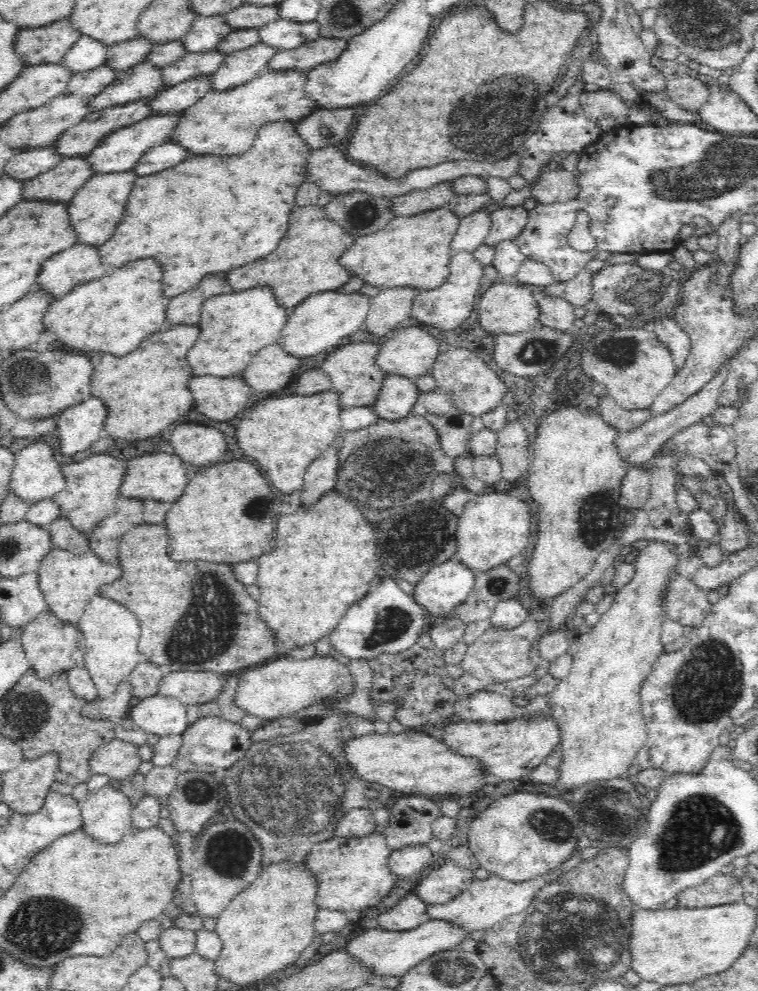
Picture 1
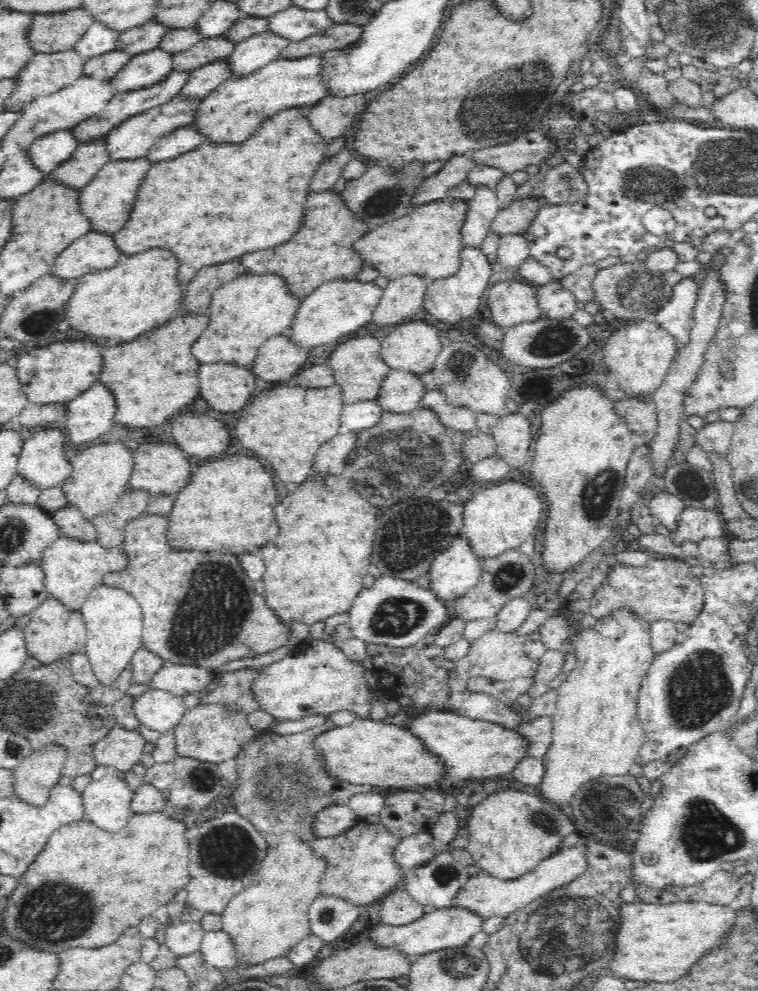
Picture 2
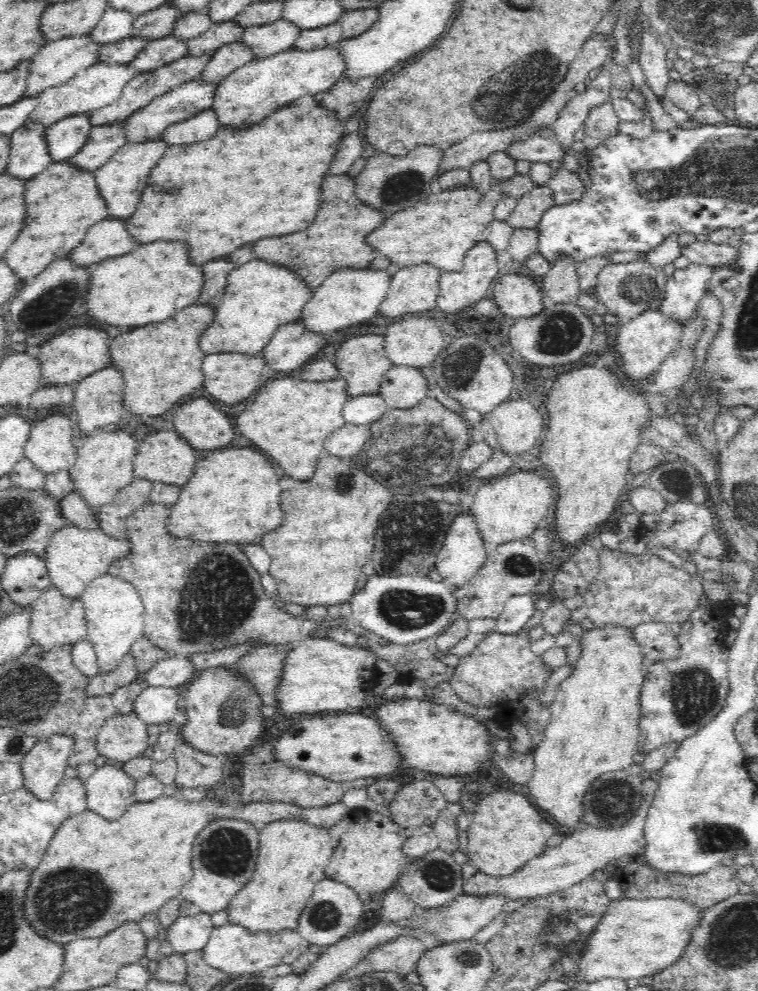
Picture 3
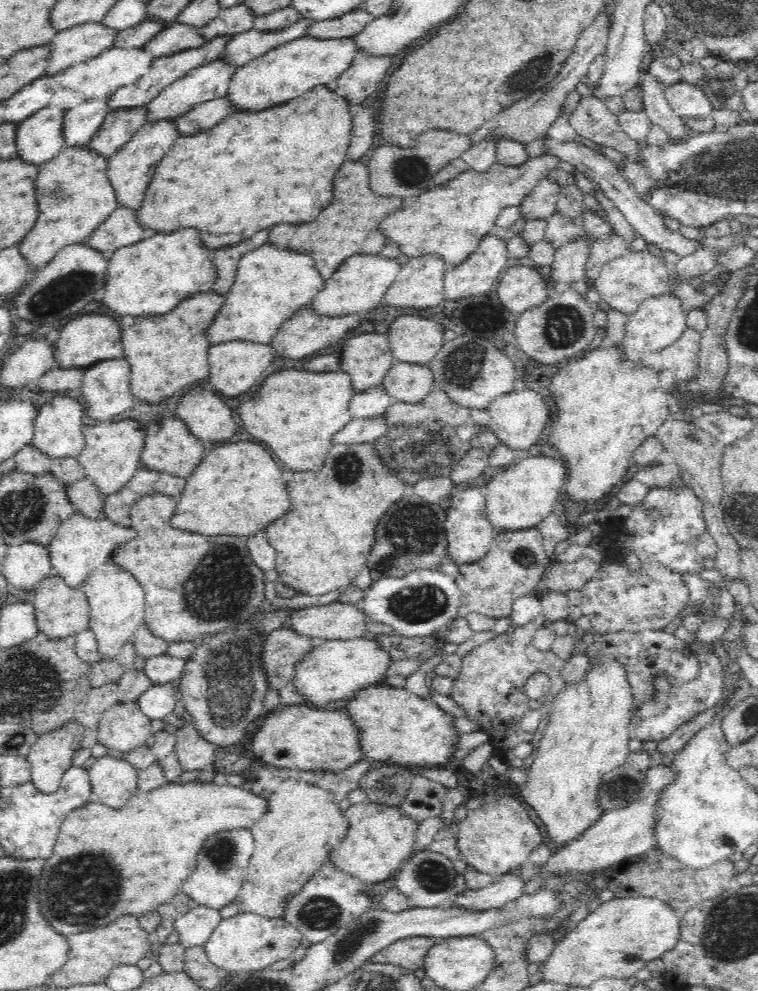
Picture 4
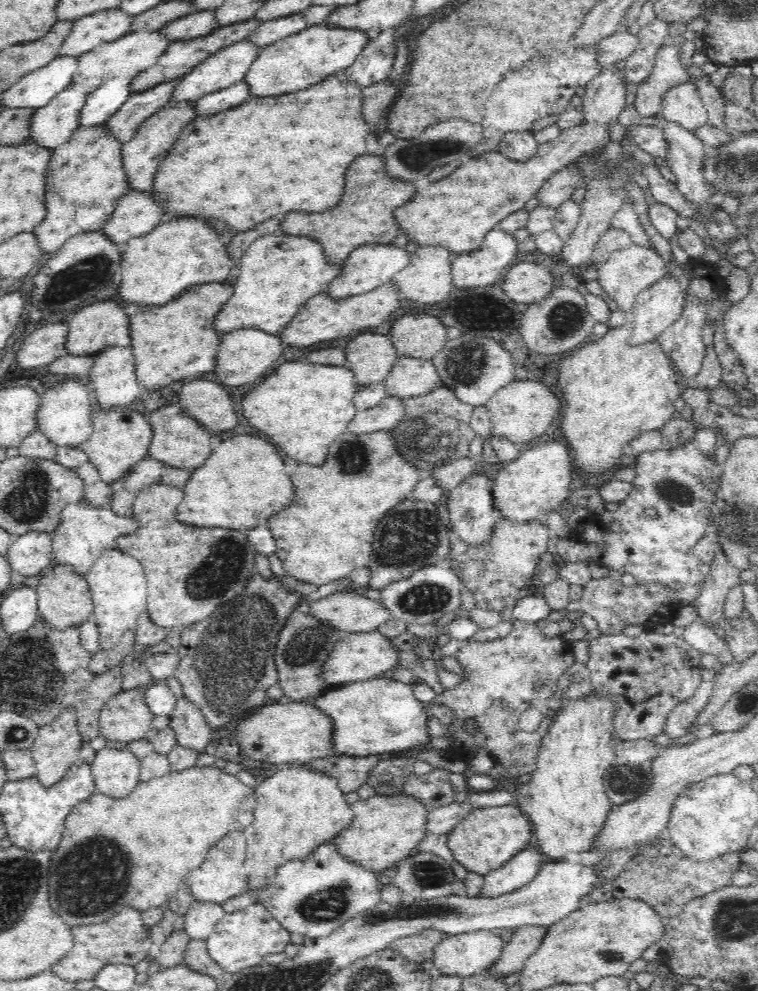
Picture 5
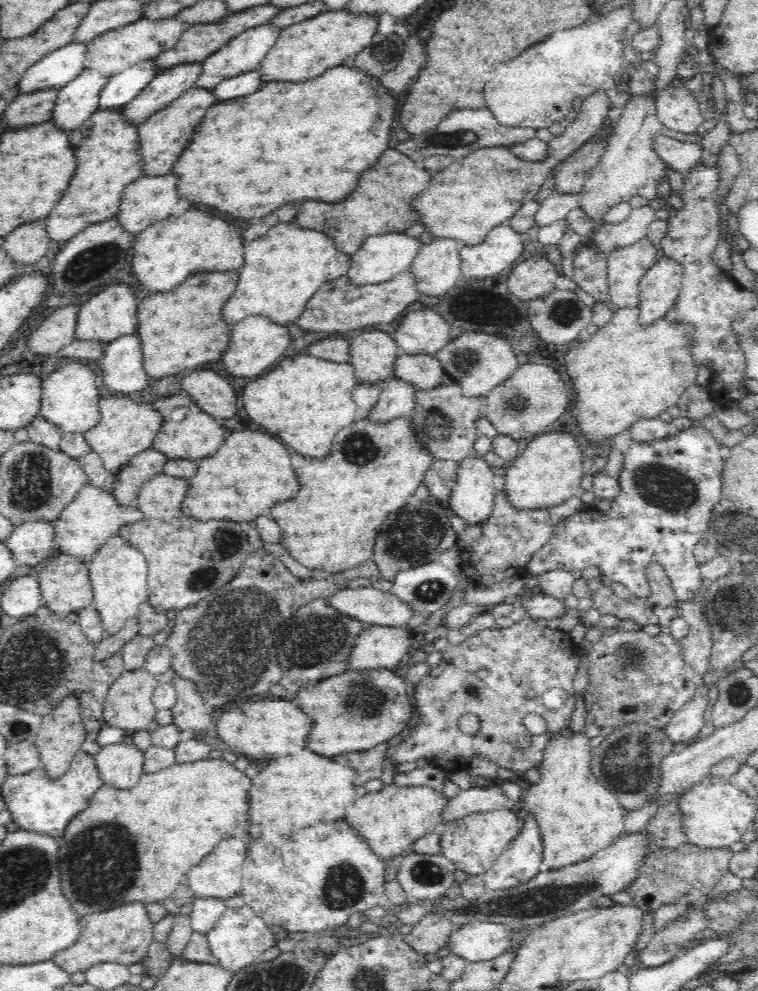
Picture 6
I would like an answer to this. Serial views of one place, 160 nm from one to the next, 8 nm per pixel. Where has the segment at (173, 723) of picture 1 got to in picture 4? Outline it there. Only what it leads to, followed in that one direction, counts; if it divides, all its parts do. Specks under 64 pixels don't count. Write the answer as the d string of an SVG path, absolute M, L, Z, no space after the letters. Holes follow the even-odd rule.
M176 684L153 685L137 700L142 715L153 720L164 720L172 714L179 698Z

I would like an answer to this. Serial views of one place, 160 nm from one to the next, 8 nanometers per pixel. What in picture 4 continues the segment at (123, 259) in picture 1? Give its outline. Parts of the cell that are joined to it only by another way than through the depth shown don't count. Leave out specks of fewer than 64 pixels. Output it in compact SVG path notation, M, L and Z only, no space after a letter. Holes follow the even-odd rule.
M331 85L316 86L316 88L310 89L306 94L301 94L290 100L288 104L278 106L274 110L266 110L262 114L233 111L222 122L218 122L212 128L212 132L204 130L204 132L200 132L200 134L194 136L178 137L178 140L170 147L166 156L156 167L154 177L146 190L142 207L140 207L140 210L135 211L138 224L148 234L159 233L166 235L186 228L196 228L200 232L200 240L202 240L204 248L212 253L213 251L238 244L240 240L252 238L256 232L271 229L270 226L276 226L276 224L284 224L286 222L286 224L298 225L312 222L330 204L330 178L336 174L336 170L340 168L340 164L346 158L346 150L348 150L348 144L350 144L350 140L348 140L348 136L350 136L350 124L352 124L352 116L348 114L352 110L348 110L348 108L346 100L338 96L332 90Z

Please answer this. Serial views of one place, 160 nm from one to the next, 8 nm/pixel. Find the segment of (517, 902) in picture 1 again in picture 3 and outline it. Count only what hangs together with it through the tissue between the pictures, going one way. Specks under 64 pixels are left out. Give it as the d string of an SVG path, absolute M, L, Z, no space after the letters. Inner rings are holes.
M644 779L641 792L642 802L630 822L616 828L596 828L595 826L581 826L564 840L532 860L529 860L517 873L506 877L491 877L484 873L476 873L466 879L463 892L467 896L503 896L505 902L518 902L528 898L538 899L559 890L566 890L574 884L588 878L595 870L610 869L615 863L625 859L639 857L645 846L643 828L647 812L654 801L658 784L655 780Z

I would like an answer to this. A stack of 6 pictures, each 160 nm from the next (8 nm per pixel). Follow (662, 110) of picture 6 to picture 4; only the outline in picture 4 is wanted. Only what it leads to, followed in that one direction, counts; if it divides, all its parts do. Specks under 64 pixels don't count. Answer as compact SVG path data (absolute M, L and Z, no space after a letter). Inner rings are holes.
M682 80L676 84L666 86L665 95L674 112L682 118L710 117L714 109L701 88Z

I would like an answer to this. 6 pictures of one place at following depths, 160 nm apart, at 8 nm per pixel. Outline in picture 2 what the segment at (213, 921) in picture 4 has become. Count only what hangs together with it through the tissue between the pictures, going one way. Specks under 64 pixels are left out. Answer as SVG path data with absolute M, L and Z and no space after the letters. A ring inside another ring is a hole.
M174 921L165 931L164 946L177 957L185 957L199 950L204 933L201 923Z

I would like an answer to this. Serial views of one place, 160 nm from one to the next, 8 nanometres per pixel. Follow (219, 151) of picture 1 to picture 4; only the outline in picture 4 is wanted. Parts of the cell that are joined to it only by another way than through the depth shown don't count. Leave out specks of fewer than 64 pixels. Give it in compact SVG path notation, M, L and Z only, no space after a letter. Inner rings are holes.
M304 35L279 44L246 66L237 68L231 74L225 97L233 111L239 112L260 112L286 104L288 100L306 94L316 86L332 86L352 64L352 57L356 53L353 37L317 40Z

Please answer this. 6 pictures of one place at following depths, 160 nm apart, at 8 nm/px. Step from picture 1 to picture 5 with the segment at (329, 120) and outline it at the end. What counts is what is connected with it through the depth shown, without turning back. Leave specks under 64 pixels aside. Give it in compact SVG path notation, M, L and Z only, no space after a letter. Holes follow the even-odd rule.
M380 31L379 36L366 43L354 64L346 68L340 76L343 80L358 84L364 90L389 78L396 54L392 31Z

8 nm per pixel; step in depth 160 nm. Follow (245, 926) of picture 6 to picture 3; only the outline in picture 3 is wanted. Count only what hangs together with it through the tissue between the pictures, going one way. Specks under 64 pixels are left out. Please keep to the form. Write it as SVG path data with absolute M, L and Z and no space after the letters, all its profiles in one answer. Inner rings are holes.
M226 924L215 927L203 948L206 964L221 970L227 975L260 974L266 968L278 964L292 964L302 954L310 952L310 941L298 931L283 931L281 934L259 933L250 935L242 926Z

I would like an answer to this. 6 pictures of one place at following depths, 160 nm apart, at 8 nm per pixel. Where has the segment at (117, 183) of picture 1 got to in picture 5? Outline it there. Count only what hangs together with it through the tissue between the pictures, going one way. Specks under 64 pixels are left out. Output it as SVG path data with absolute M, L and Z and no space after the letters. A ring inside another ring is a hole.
M167 102L166 106L147 118L138 127L134 138L121 145L122 171L126 177L128 190L136 193L150 193L154 186L154 178L162 159L168 154L175 138L184 127L195 118L195 102Z

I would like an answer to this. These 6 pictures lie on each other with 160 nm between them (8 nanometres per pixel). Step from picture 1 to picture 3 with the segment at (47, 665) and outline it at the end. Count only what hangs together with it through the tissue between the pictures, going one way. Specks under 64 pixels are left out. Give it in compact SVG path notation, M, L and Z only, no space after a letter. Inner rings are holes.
M51 585L38 600L34 600L27 609L30 611L29 635L33 645L42 647L46 653L65 645L76 645L85 641L87 626L85 610L80 599L66 598L54 585Z

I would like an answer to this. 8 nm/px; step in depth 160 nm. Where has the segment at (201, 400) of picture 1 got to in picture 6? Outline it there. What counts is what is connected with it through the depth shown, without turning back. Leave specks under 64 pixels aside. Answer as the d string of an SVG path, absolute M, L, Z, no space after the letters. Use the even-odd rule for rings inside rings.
M266 317L246 318L246 322L238 322L232 328L231 336L230 346L227 346L220 360L226 374L236 378L252 378L264 374L270 366L274 366L282 358L282 352L290 346L288 327L274 325Z

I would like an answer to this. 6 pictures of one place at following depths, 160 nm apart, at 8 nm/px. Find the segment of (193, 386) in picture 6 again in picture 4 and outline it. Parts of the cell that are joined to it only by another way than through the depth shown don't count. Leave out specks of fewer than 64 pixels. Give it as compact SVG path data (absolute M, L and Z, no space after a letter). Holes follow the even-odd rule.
M190 388L178 402L175 416L186 425L192 436L204 442L222 442L236 434L236 422L231 408L226 406L224 398L220 398L216 392L202 388Z

